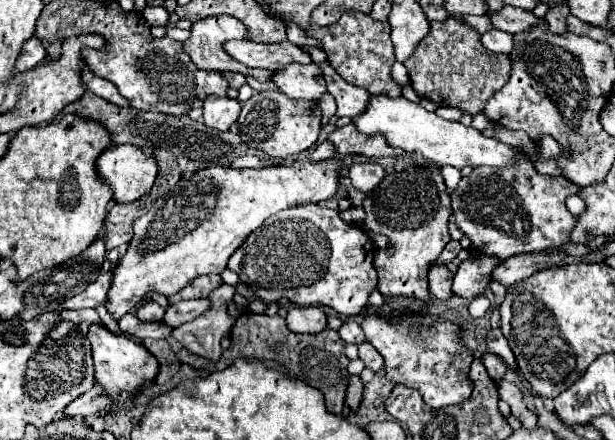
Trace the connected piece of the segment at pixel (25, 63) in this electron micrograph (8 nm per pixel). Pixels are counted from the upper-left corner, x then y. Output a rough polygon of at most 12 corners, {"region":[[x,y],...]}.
{"region":[[37,37],[27,39],[17,73],[35,69],[47,53]]}

